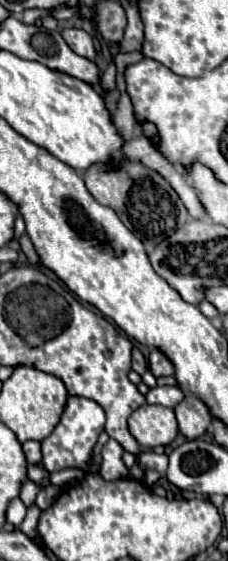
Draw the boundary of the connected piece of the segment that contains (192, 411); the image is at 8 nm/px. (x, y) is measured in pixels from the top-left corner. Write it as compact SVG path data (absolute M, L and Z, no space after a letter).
M186 393L186 397L174 407L178 429L188 439L198 439L206 433L212 423L212 413L206 403L194 393Z

